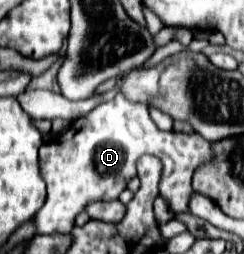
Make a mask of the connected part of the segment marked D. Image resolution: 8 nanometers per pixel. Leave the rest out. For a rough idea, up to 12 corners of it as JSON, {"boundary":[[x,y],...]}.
{"boundary":[[122,95],[40,147],[36,233],[70,233],[90,201],[118,199],[138,157],[162,159],[160,195],[188,211],[210,157]]}

